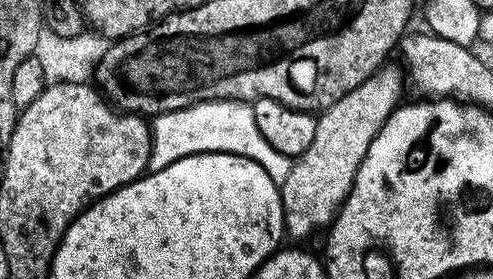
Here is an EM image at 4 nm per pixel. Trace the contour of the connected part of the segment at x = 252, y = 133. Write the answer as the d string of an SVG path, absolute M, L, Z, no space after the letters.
M203 100L200 104L187 108L163 112L154 117L151 124L151 153L147 162L147 172L160 172L170 164L178 165L189 156L206 152L224 152L257 162L269 178L277 185L283 185L289 178L292 157L273 150L269 142L257 130L257 118L253 118L251 104L245 100Z

